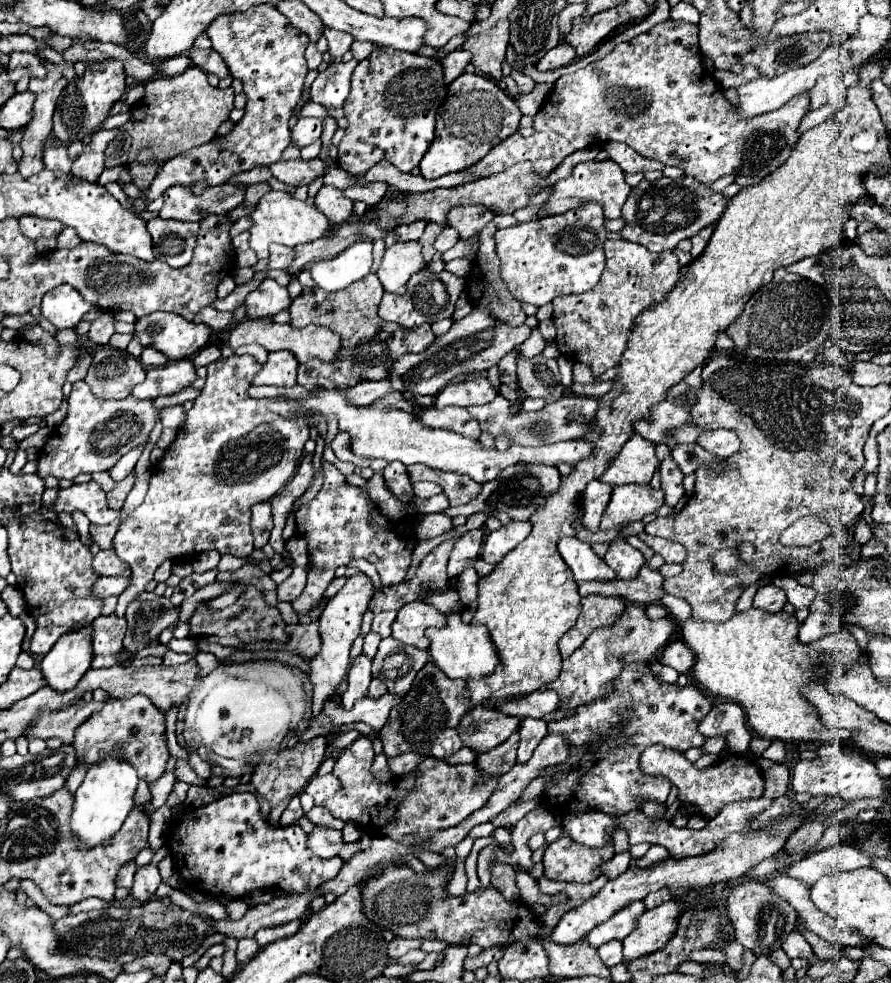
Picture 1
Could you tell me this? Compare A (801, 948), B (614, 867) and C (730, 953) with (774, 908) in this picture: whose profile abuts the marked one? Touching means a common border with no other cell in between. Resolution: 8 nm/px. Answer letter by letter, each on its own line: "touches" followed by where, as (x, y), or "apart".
A: touches (786, 936)
B: apart
C: touches (738, 942)

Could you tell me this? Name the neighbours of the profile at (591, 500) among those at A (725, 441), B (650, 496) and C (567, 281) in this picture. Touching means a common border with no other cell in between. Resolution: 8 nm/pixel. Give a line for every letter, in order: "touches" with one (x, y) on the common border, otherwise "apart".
A: apart
B: touches (606, 508)
C: apart

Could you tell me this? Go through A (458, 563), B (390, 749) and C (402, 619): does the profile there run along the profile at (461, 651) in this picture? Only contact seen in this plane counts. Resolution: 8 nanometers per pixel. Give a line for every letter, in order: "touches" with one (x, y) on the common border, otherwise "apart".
A: apart
B: touches (445, 673)
C: touches (431, 627)

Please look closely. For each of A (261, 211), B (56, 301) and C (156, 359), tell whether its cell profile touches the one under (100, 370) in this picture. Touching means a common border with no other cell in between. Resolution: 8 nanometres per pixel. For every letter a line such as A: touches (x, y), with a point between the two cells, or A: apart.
A: apart
B: apart
C: touches (141, 363)

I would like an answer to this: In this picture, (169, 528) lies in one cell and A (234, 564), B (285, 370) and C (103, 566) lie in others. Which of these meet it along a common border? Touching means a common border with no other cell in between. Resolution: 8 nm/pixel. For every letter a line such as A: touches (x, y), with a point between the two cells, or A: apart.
A: touches (235, 555)
B: touches (256, 374)
C: touches (124, 561)

